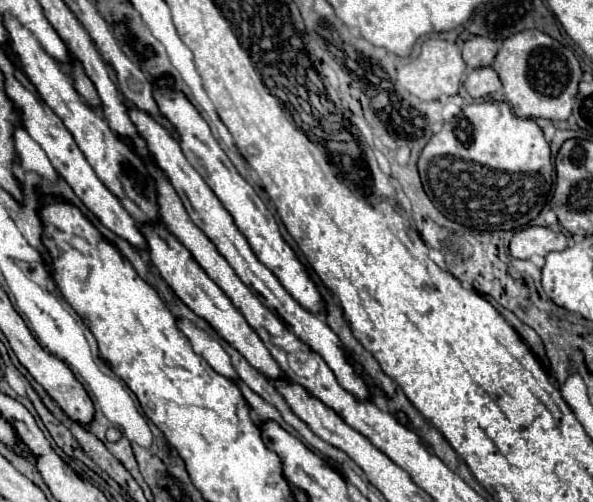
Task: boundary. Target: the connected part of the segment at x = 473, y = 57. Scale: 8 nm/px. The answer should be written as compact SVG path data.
M470 37L462 49L462 57L464 57L466 65L472 69L490 67L494 63L496 53L498 53L496 43L486 37Z

